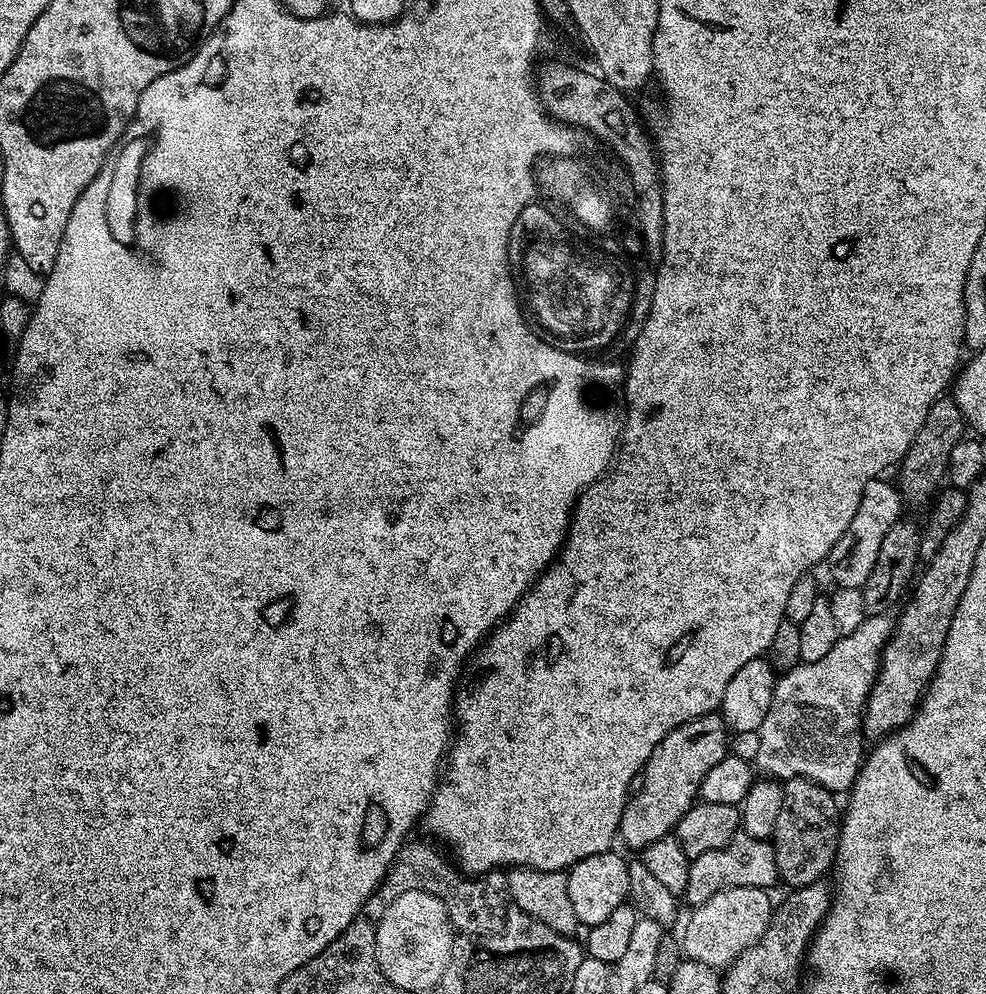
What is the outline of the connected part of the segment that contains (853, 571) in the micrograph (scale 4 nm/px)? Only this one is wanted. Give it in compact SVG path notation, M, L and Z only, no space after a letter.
M877 478L866 482L866 490L862 490L862 502L858 510L854 510L854 519L850 526L842 530L842 538L834 542L826 561L826 569L832 575L832 584L842 588L863 589L866 578L870 578L870 570L874 570L874 561L878 558L878 550L890 526L902 519L900 512L902 497L899 487L888 478Z

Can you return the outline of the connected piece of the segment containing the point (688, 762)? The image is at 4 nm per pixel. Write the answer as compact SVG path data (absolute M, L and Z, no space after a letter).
M719 711L702 714L702 718L694 718L670 730L670 734L666 734L666 738L654 746L654 754L650 754L644 763L638 787L624 805L618 833L619 843L642 850L650 846L650 842L669 835L682 814L686 814L686 810L697 803L702 778L706 778L706 774L710 774L710 770L714 770L714 766L718 766L718 762L722 762L722 758L729 755L729 752L730 733Z

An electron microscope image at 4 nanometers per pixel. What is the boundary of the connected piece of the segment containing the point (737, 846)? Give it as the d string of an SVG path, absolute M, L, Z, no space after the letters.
M738 834L727 844L725 848L710 850L710 854L691 857L690 879L686 882L686 890L683 894L689 905L695 906L706 902L706 898L714 898L727 888L763 888L772 890L778 884L780 875L774 858L774 850L768 840L756 840L752 836Z

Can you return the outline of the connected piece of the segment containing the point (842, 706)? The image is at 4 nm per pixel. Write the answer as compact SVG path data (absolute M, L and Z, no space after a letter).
M891 615L868 616L862 626L858 626L858 630L841 636L830 654L818 658L818 662L802 662L796 668L787 669L775 681L773 701L770 702L766 718L758 731L759 749L754 768L761 777L783 782L801 776L821 784L833 794L844 794L851 789L862 763L862 713L867 705L868 695L872 692L872 685L876 683L880 658L892 636L893 627L894 620Z

